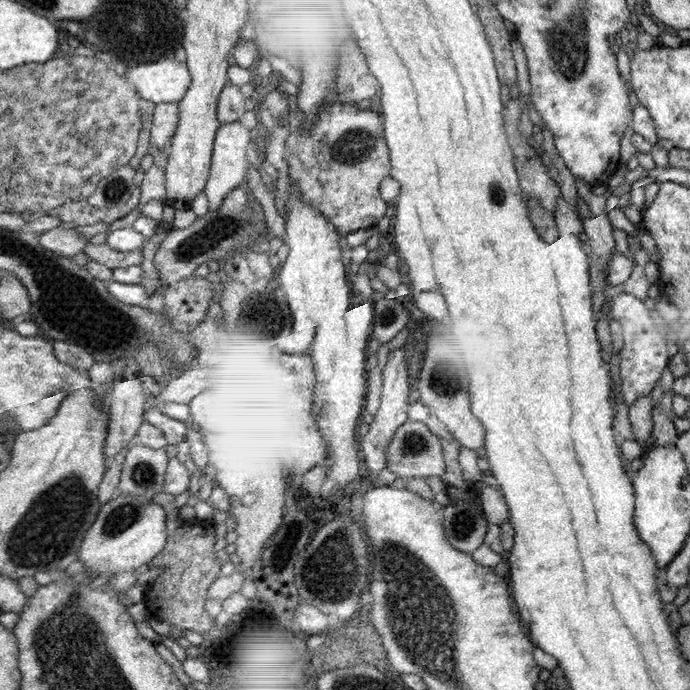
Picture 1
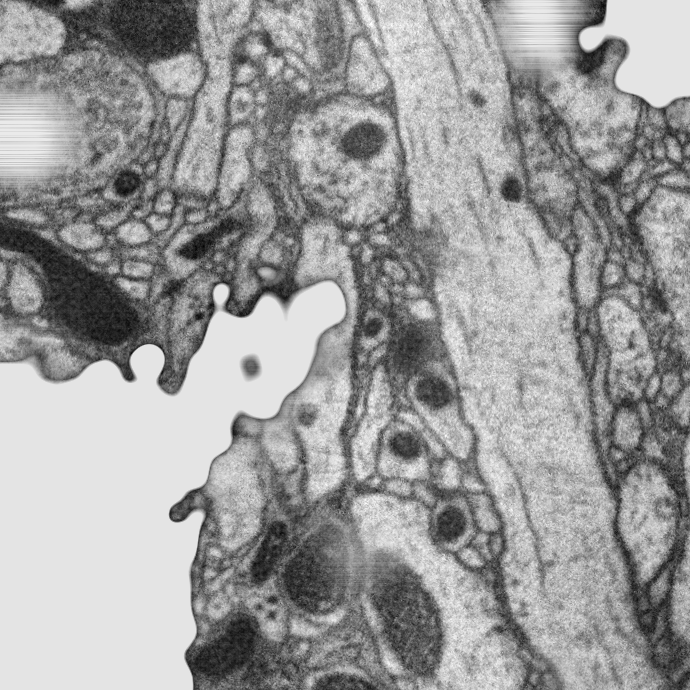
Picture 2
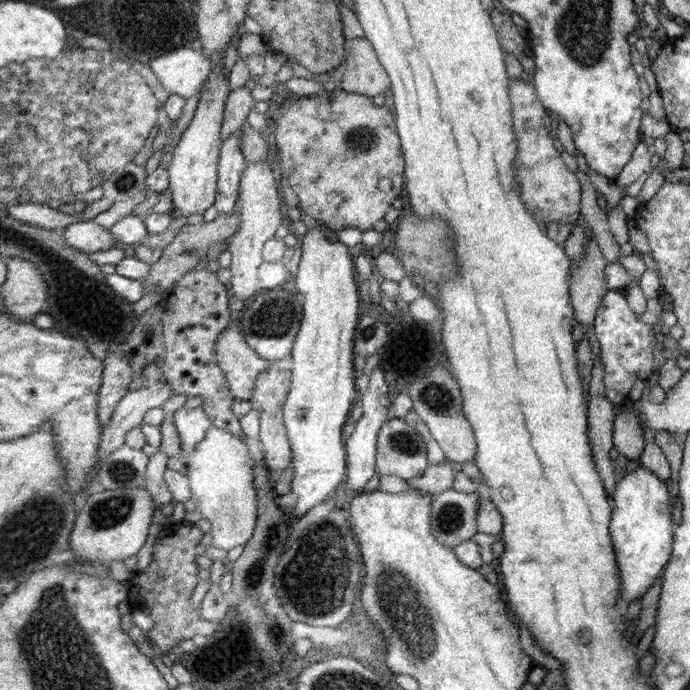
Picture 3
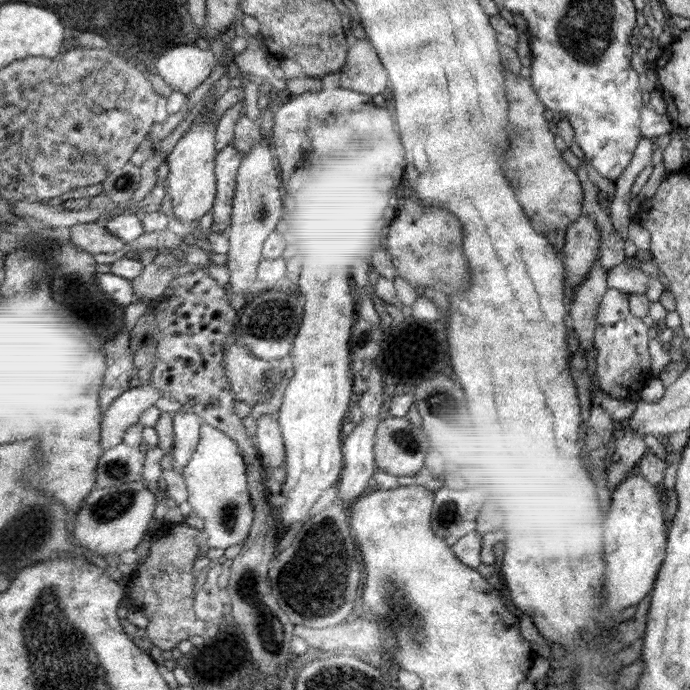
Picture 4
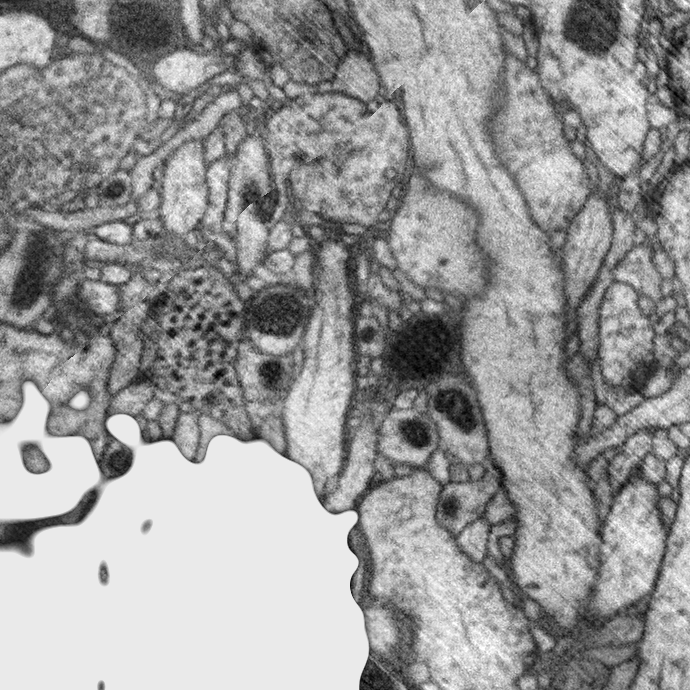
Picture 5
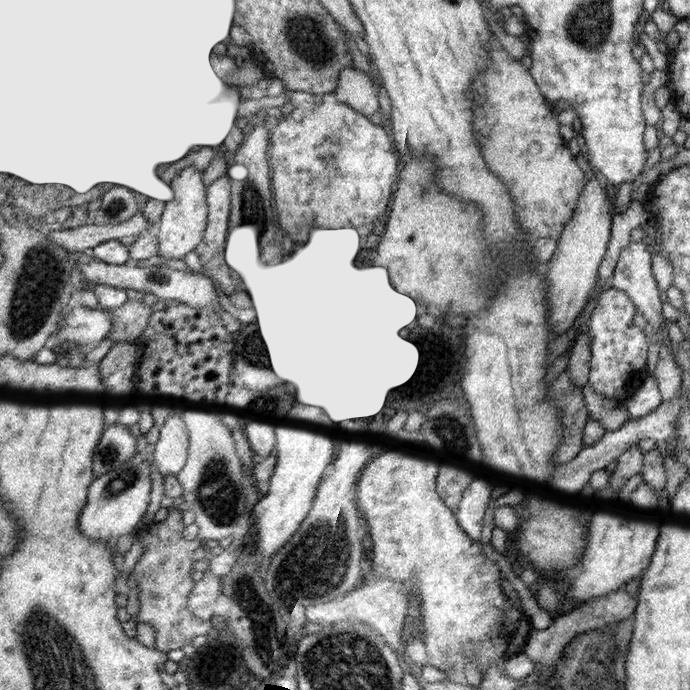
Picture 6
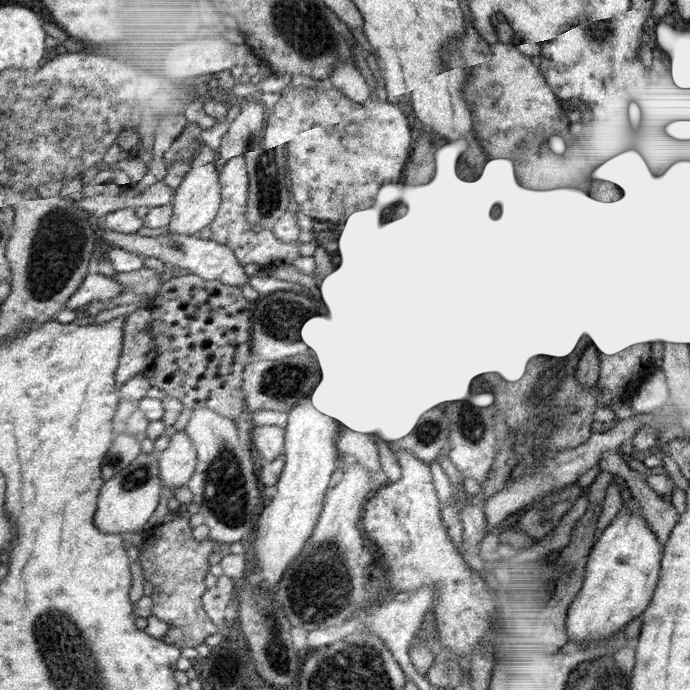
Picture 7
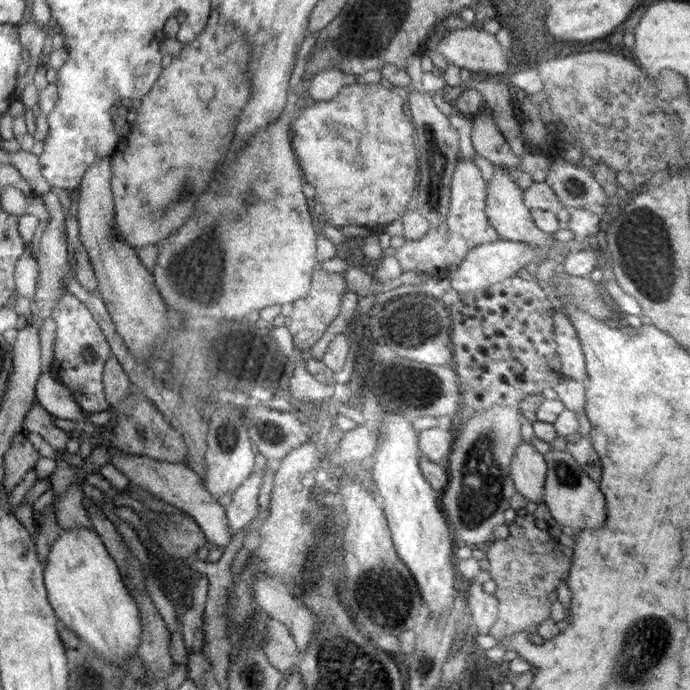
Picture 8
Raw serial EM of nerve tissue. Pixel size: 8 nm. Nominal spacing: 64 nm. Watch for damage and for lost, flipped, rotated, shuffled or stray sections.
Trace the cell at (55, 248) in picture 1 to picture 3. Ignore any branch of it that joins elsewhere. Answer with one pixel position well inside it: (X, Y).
(89, 237)

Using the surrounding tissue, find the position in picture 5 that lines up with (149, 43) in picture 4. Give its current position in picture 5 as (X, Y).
(142, 50)

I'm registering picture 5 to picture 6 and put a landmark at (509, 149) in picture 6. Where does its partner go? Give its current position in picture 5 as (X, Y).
(515, 145)

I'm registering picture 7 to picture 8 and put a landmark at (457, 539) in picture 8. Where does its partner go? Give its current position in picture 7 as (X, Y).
(244, 536)

